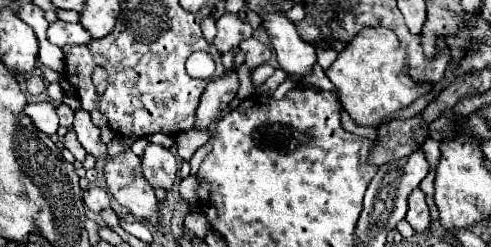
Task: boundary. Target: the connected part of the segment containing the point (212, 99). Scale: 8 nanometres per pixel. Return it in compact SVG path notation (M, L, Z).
M227 71L219 81L211 81L201 97L201 105L197 107L195 115L195 129L207 131L211 123L221 117L221 113L229 107L229 103L235 99L239 87L239 79L235 71Z

